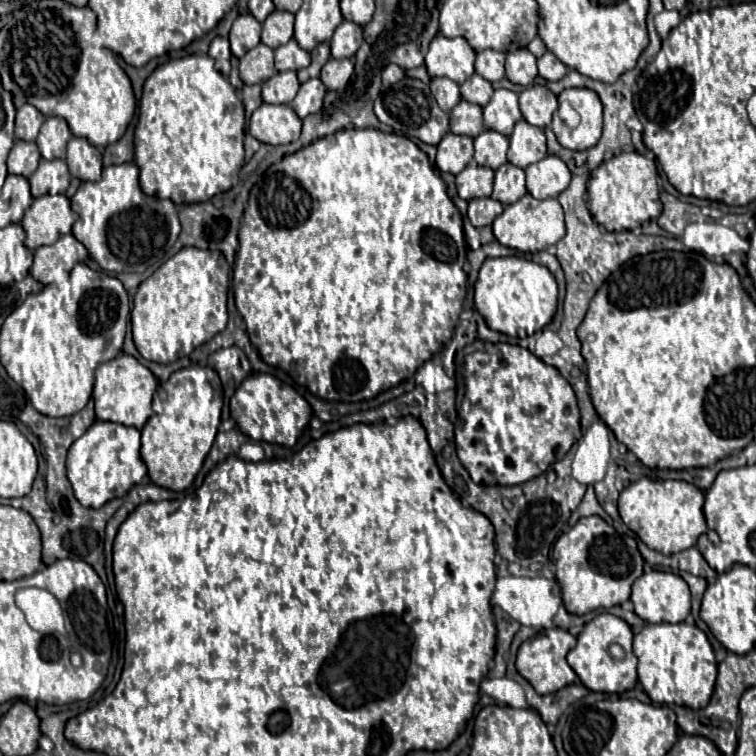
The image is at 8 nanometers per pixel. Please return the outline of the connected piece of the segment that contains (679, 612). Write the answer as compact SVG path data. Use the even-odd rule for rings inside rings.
M649 569L633 583L630 600L645 621L685 621L691 611L687 583L672 572Z

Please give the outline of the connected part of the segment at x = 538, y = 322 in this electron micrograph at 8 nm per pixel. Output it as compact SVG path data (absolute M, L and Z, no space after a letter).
M517 255L487 259L474 285L474 305L493 331L523 339L553 319L557 309L557 283L547 267L529 259Z

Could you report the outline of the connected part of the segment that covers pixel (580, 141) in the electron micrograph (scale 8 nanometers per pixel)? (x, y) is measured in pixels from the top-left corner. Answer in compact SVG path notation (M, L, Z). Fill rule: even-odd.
M565 89L557 97L558 109L553 117L557 141L571 151L585 151L597 145L603 129L603 107L591 89Z

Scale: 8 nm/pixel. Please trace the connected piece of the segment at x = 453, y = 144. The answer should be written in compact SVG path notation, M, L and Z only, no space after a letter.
M447 133L437 145L435 165L439 167L439 171L457 175L461 173L461 169L465 169L471 163L471 159L473 159L473 139L471 137Z

